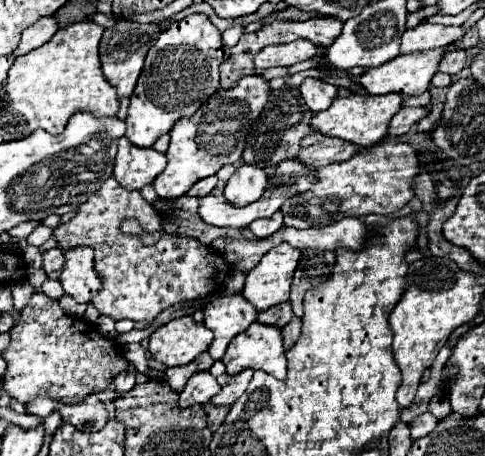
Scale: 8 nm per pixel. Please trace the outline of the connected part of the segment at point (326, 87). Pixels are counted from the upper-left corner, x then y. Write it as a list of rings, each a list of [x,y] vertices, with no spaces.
[[[314,77],[304,79],[300,85],[300,93],[312,113],[320,113],[320,111],[328,109],[336,97],[336,91],[338,89],[334,85],[326,83],[322,79],[314,79]]]

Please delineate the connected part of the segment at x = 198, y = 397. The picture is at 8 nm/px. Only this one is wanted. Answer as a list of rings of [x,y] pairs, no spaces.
[[[208,371],[194,373],[184,391],[180,393],[180,407],[192,407],[194,403],[208,403],[220,391],[218,381]]]

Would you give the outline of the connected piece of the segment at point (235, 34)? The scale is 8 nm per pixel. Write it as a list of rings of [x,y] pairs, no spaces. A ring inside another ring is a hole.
[[[232,25],[232,27],[228,27],[226,31],[224,31],[224,43],[228,45],[228,47],[234,47],[236,43],[238,43],[238,39],[240,39],[240,35],[244,33],[244,25]]]

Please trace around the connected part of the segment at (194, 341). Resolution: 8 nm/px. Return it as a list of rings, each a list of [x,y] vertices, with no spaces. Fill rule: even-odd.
[[[180,317],[156,329],[150,337],[150,353],[166,367],[178,367],[194,361],[204,353],[214,339],[214,333],[192,317]]]

